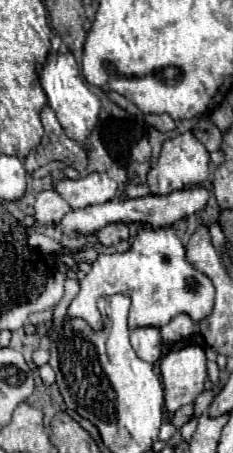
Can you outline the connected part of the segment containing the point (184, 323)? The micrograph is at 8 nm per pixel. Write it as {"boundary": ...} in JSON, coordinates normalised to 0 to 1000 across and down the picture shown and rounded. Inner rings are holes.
{"boundary":[[[755,698],[712,720],[687,724],[704,755],[773,755],[773,751],[807,746],[824,733],[833,733],[833,715],[807,698]]]}

